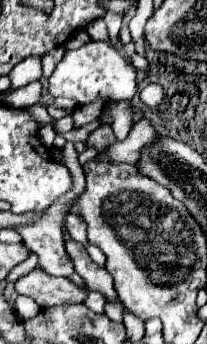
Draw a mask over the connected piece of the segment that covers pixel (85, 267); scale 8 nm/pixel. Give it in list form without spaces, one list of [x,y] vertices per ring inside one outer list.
[[[66,239],[66,251],[68,251],[70,259],[74,261],[76,273],[86,281],[90,291],[98,291],[100,295],[106,297],[106,301],[116,301],[118,299],[118,293],[114,289],[110,273],[106,269],[98,267],[80,243],[76,243],[74,239]]]

